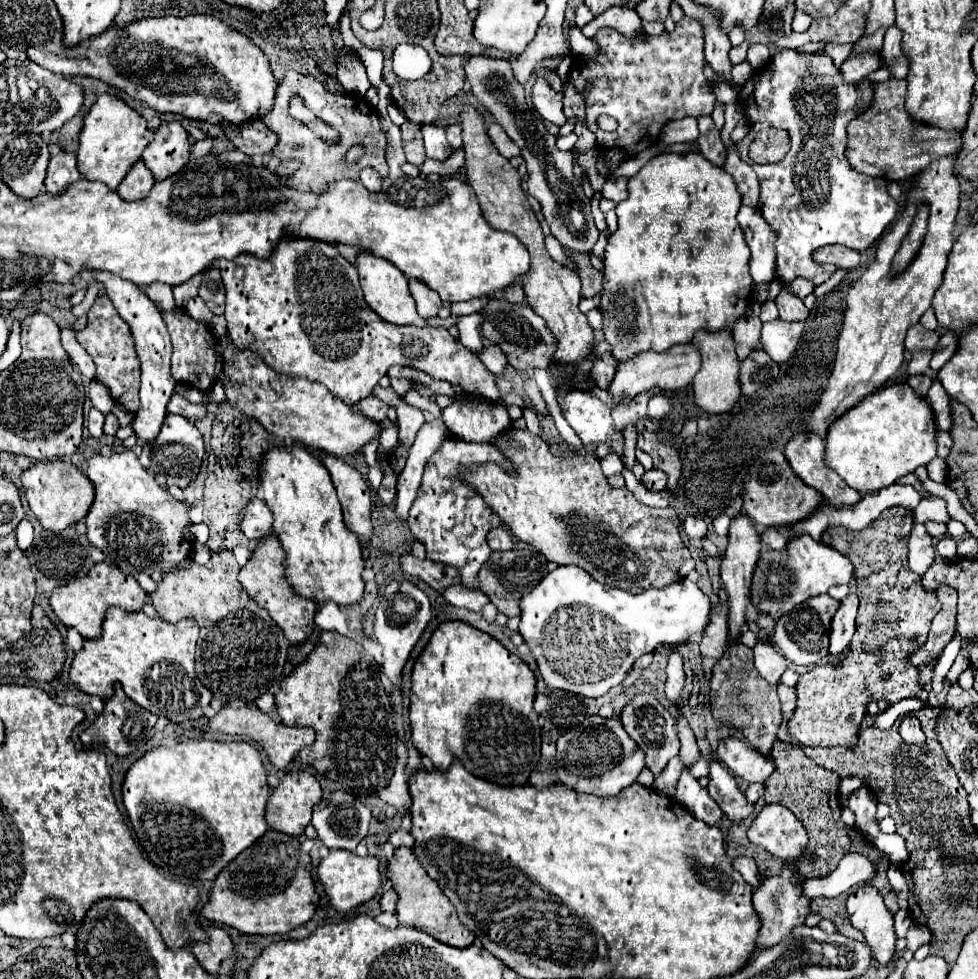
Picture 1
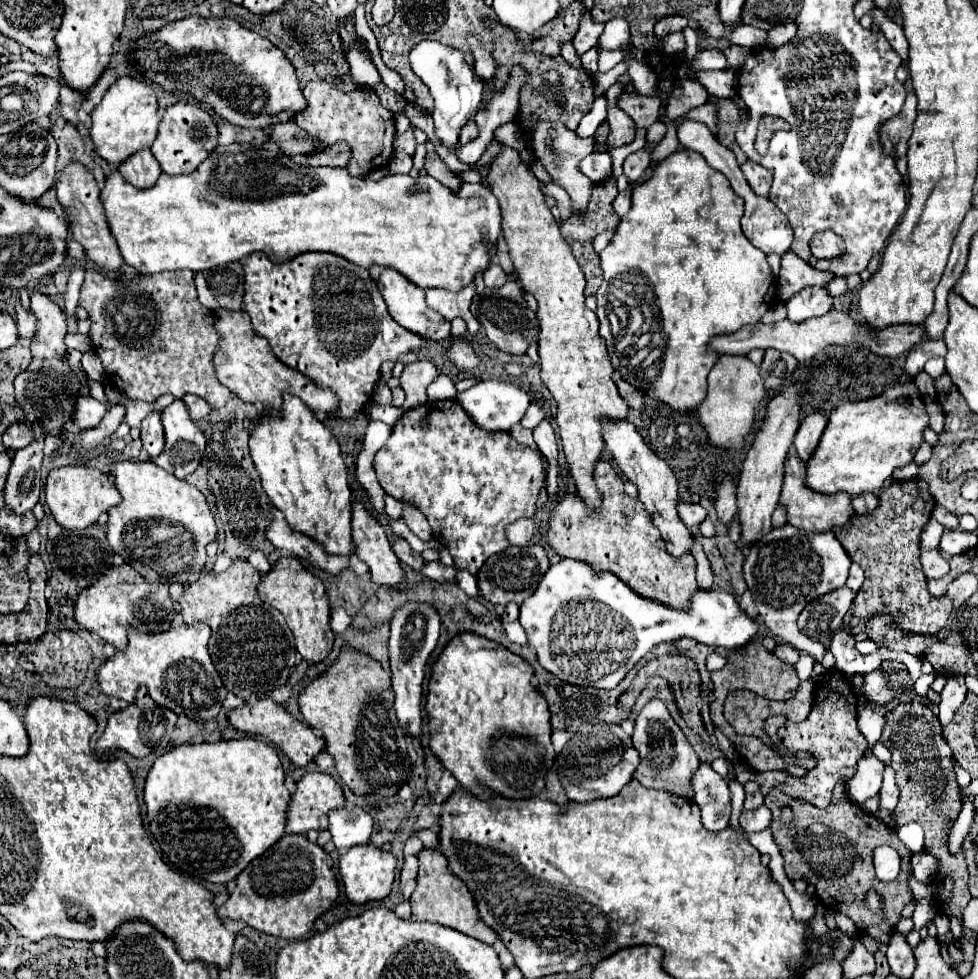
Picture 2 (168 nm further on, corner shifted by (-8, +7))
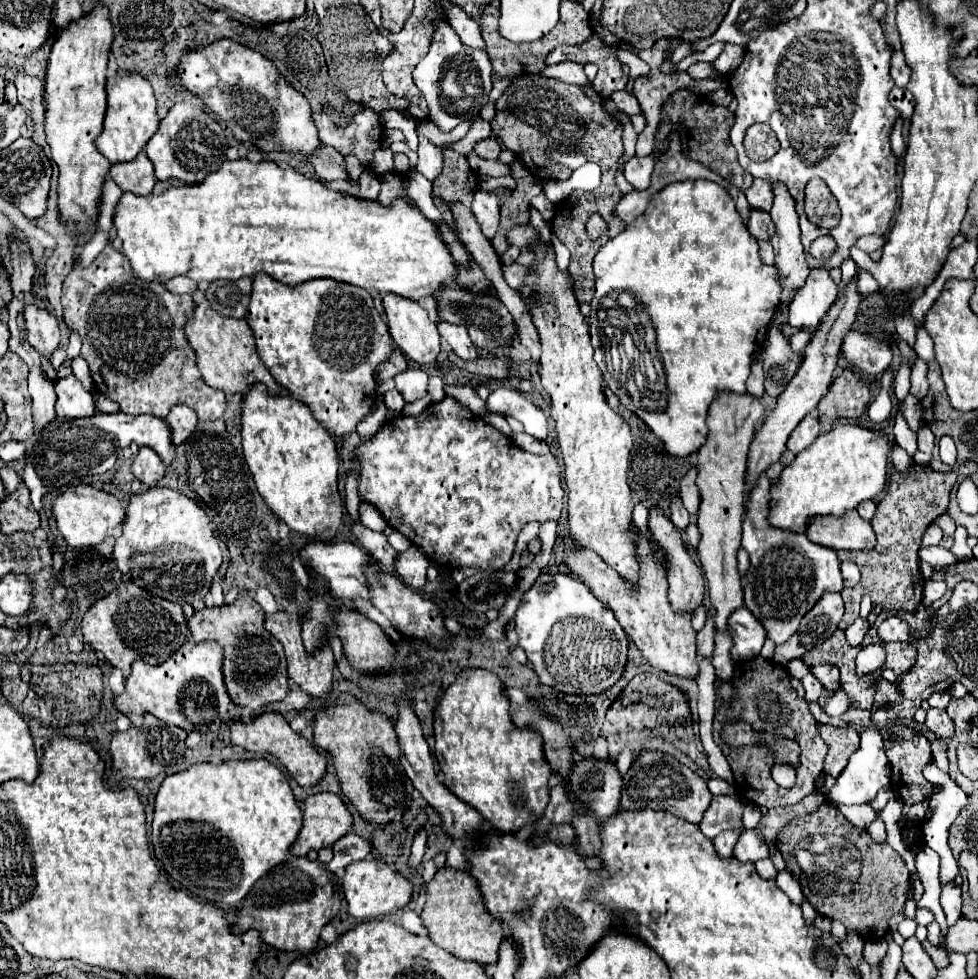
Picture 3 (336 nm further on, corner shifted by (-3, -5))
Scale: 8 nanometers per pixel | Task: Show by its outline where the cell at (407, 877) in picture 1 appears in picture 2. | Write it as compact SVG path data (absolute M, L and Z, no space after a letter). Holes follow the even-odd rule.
M424 848L422 852L416 854L416 858L420 862L420 870L418 870L418 878L416 878L416 890L410 896L412 918L442 924L442 926L458 930L458 932L462 932L466 936L472 936L472 938L476 938L480 942L494 944L498 934L492 928L488 928L484 922L480 922L476 904L474 904L470 892L468 892L468 888L464 886L464 882L460 878L450 874L448 862L442 856L442 852Z

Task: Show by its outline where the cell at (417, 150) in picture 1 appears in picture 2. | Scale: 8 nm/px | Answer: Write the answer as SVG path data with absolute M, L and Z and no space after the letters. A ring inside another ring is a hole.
M428 152L428 154L426 154L426 158L424 158L424 170L426 170L432 178L436 178L436 180L440 180L440 182L446 182L448 188L456 188L456 186L460 184L460 180L454 178L454 174L446 168L446 164L440 160L440 156L438 156L436 152Z

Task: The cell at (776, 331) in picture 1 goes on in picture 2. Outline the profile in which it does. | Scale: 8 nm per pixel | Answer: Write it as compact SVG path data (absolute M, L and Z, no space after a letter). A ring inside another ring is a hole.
M804 288L800 294L794 294L786 302L786 318L800 324L808 318L820 318L832 308L832 298L826 294L824 288Z

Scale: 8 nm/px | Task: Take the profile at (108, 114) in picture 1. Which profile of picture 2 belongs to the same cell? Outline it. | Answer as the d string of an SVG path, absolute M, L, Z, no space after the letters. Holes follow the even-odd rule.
M136 76L118 78L104 94L102 102L92 110L92 128L90 138L94 144L94 152L110 164L110 168L118 168L118 164L126 162L130 154L136 154L140 148L150 148L156 140L158 132L158 104L156 92L152 86L142 82Z

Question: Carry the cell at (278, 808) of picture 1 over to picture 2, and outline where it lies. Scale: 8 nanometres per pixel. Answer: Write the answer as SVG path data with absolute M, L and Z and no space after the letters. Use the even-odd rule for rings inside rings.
M306 772L296 782L296 792L290 798L288 814L286 814L286 832L288 834L306 834L308 830L324 830L328 826L328 812L344 806L342 786L324 772Z

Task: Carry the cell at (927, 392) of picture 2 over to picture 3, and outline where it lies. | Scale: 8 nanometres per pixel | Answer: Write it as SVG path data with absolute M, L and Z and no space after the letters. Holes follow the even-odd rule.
M917 359L911 370L911 394L917 400L923 400L927 394L927 364Z

